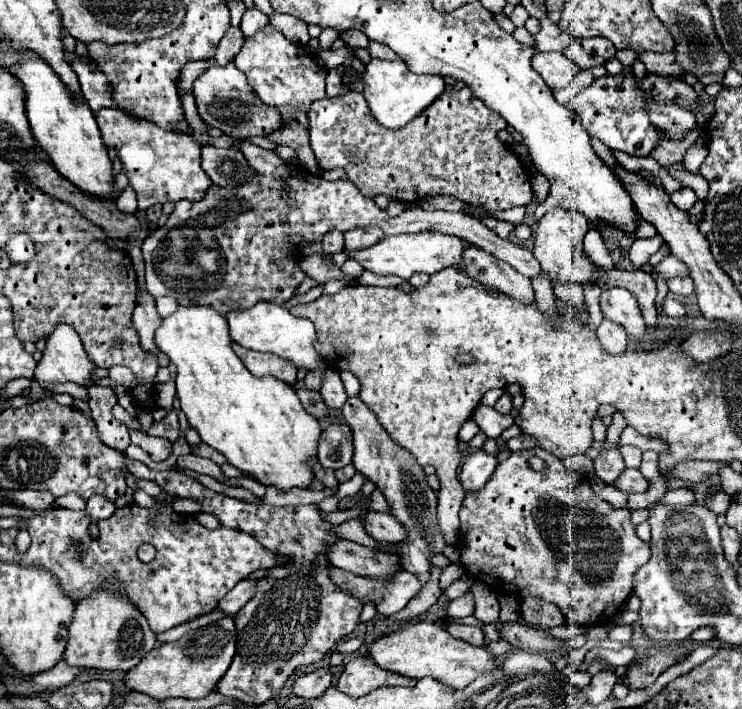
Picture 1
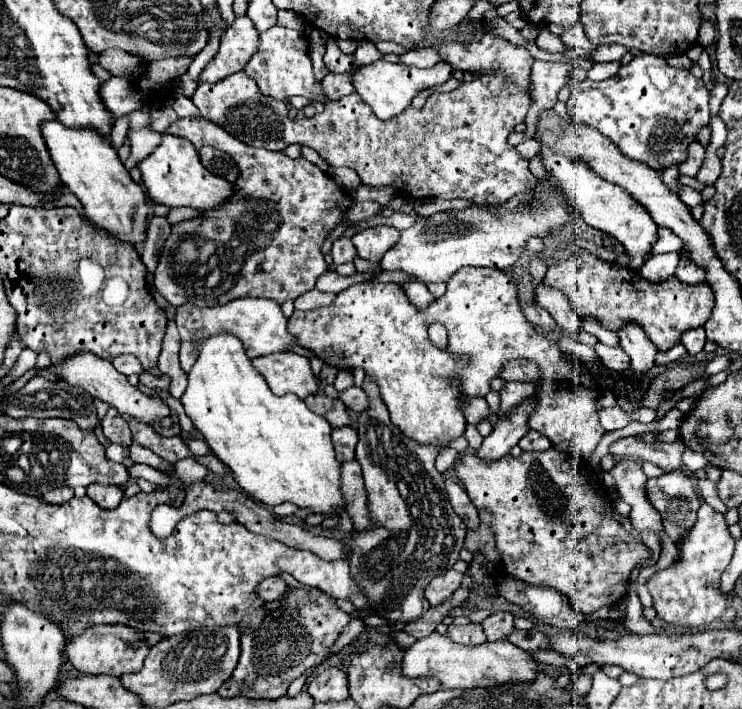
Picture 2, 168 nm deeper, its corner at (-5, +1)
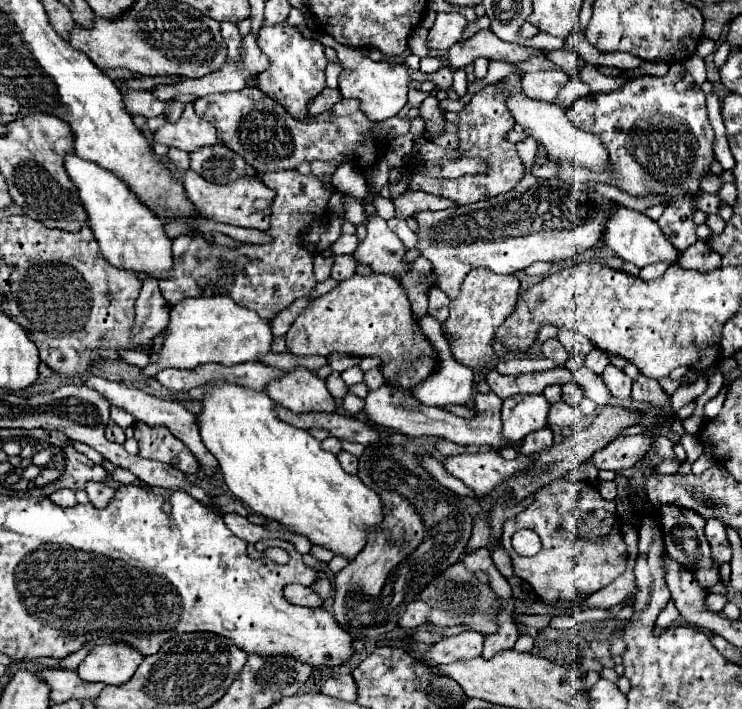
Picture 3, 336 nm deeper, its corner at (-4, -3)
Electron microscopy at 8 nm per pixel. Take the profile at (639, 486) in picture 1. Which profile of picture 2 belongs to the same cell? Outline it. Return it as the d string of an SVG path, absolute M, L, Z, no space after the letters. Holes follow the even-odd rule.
M671 471L647 481L647 497L663 517L665 533L675 545L683 541L683 535L697 521L697 509L701 499L697 495L695 481L681 471Z

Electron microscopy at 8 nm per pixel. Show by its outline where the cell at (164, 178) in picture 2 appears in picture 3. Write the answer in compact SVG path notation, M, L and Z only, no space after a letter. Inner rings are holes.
M186 169L182 185L184 185L186 197L190 199L190 203L194 205L194 209L200 217L238 225L238 227L252 227L252 229L260 229L260 231L264 231L264 227L268 227L268 203L272 201L272 191L268 191L256 179L242 177L236 183L216 185L216 183L202 179L196 171Z

